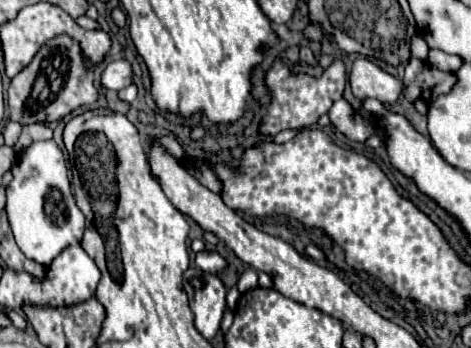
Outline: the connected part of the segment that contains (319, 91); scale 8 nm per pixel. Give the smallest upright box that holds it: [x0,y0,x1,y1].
[259,61,345,136]

